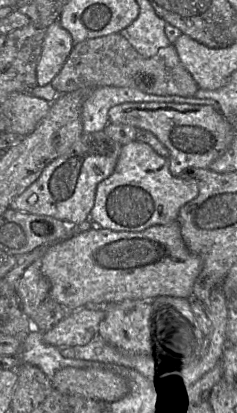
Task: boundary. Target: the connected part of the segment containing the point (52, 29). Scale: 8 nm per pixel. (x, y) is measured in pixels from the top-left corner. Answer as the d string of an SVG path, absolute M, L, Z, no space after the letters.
M58 20L46 30L40 59L36 67L37 86L51 83L62 69L74 46L70 33L65 30Z

